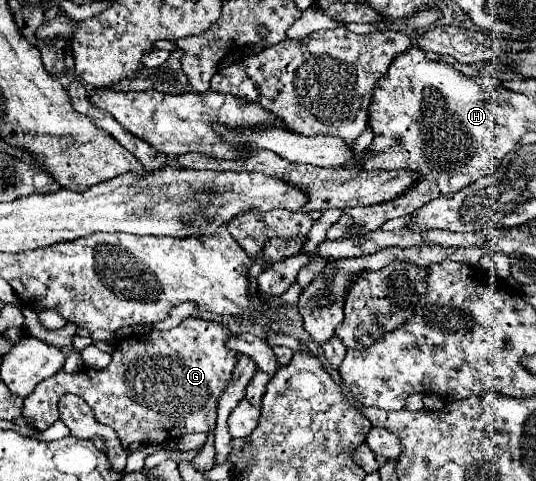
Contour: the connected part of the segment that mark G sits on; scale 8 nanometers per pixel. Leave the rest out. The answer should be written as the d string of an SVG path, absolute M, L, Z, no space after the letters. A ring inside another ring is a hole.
M188 317L184 319L176 329L170 331L150 331L140 337L124 339L116 345L112 353L112 363L106 369L94 371L94 369L82 369L78 373L66 373L58 371L54 377L46 379L24 399L24 417L34 421L34 427L38 431L44 431L58 419L58 401L66 393L74 393L82 397L94 411L96 419L104 425L110 425L124 447L130 443L164 443L166 439L176 439L184 433L194 431L212 431L216 427L216 403L228 385L230 373L234 365L238 363L236 351L228 351L228 339L232 337L232 331L222 321L210 321L202 317Z

